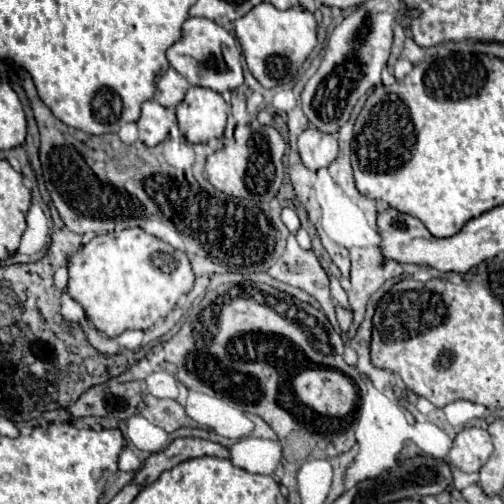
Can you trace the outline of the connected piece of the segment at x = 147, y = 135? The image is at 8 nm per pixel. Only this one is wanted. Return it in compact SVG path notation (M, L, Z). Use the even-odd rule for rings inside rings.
M148 100L142 104L142 116L136 124L140 130L140 140L146 146L156 146L168 136L168 130L176 124L176 114L172 108L164 108L156 100Z

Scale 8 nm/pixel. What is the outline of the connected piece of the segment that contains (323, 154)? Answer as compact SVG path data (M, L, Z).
M310 126L298 136L298 152L306 168L326 168L336 158L338 140L334 134L316 132L316 128Z

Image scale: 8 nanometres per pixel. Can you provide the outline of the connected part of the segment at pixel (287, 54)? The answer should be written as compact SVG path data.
M262 2L240 20L234 20L234 30L244 50L248 70L266 88L290 82L316 46L314 14L308 10L298 10L296 6L288 10L276 10L270 2Z

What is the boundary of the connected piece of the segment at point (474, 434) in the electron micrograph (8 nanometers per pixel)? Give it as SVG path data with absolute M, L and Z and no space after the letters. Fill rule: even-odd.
M472 426L464 428L456 438L448 452L450 466L462 472L478 472L482 464L492 454L492 440L486 430Z

